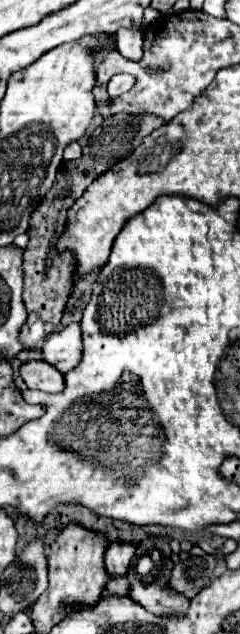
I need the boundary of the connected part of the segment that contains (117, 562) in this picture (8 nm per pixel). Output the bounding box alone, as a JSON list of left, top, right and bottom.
[104,541,136,577]

